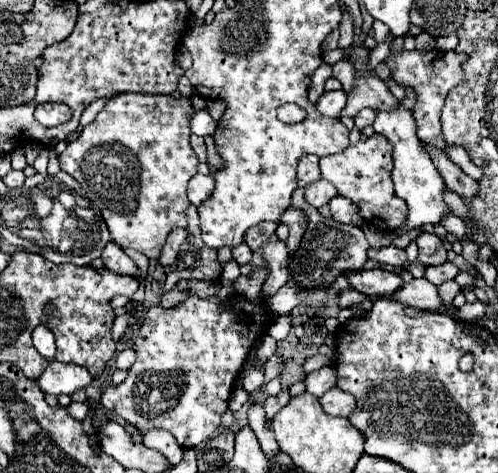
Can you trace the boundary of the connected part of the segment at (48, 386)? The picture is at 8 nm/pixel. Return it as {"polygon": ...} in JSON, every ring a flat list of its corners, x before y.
{"polygon":[[54,353,50,355,50,365,38,379,38,385,44,393,52,395,72,395,78,389,84,389,92,383,90,373,84,367,72,365,72,363,60,363,56,361]]}

